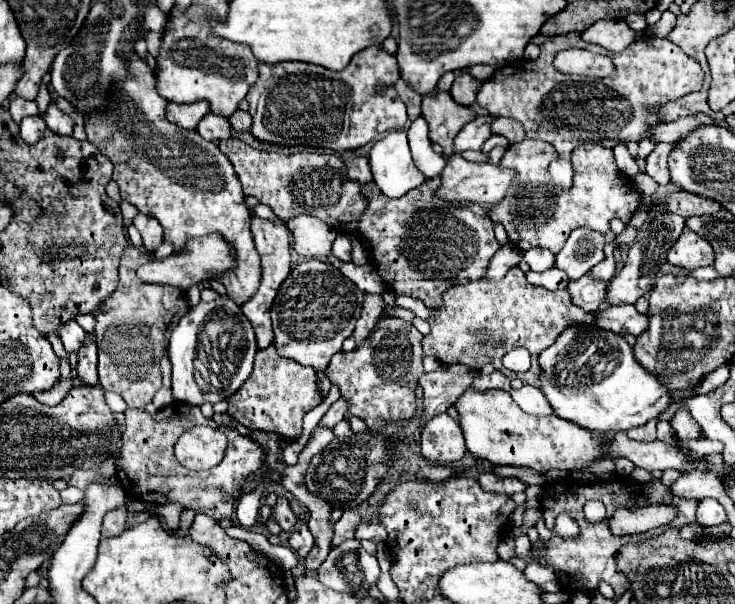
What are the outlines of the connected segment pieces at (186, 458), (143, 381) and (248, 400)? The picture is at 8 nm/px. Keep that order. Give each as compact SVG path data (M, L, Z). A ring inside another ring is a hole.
M196 426L178 438L176 458L190 470L210 470L224 458L226 446L224 432L212 426Z
M128 246L120 260L120 284L108 296L108 302L96 310L96 344L98 344L98 376L104 390L120 394L130 408L144 408L152 402L156 390L162 386L160 358L166 352L168 338L176 322L188 314L190 306L182 290L172 286L148 284L136 278L140 264L154 260L154 252L142 252Z
M274 344L268 350L258 350L254 370L244 386L228 398L228 414L250 430L276 432L282 438L296 440L302 434L302 418L308 410L320 404L322 396L316 388L316 372L292 360L280 358Z

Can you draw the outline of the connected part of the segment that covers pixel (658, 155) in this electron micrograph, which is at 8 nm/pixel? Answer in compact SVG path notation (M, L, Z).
M660 142L646 158L645 172L654 178L659 185L666 185L670 182L668 156L674 147L674 144Z

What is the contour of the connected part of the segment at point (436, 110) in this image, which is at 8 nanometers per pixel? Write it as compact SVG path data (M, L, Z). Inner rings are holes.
M440 92L438 96L424 96L422 116L430 126L430 140L440 144L448 158L456 134L476 118L476 112L468 106L456 104L448 92Z

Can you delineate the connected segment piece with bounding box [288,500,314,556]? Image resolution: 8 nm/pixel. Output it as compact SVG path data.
M294 500L294 502L290 502L290 506L292 506L292 510L298 514L298 518L300 518L300 522L296 524L296 530L292 532L292 536L290 536L290 546L294 548L294 552L298 554L298 556L308 556L310 554L310 548L312 548L312 544L314 544L314 538L312 538L312 534L310 534L310 530L308 530L308 514L298 506L298 502Z

